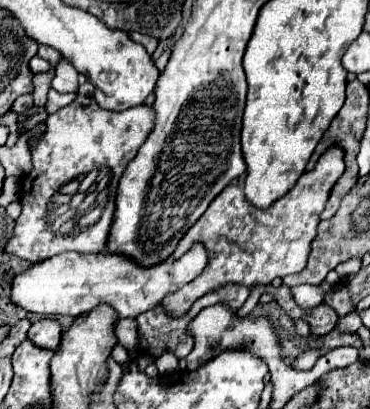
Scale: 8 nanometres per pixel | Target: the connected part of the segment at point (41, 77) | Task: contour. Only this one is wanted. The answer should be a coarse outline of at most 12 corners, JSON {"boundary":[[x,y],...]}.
{"boundary":[[55,70],[34,74],[34,106],[44,107]]}

